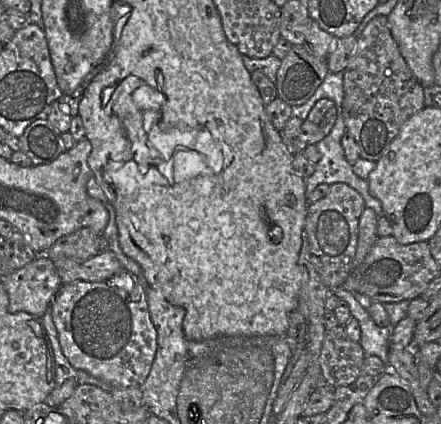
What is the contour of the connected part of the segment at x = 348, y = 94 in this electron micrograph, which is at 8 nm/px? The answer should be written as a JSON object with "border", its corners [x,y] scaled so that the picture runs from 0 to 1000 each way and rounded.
{"border":[[[850,38],[807,92],[803,127],[778,167],[778,281],[785,309],[796,314],[816,351],[816,370],[855,382],[902,316],[914,290],[964,252],[961,205],[941,184],[912,134],[887,80],[880,38]]]}

